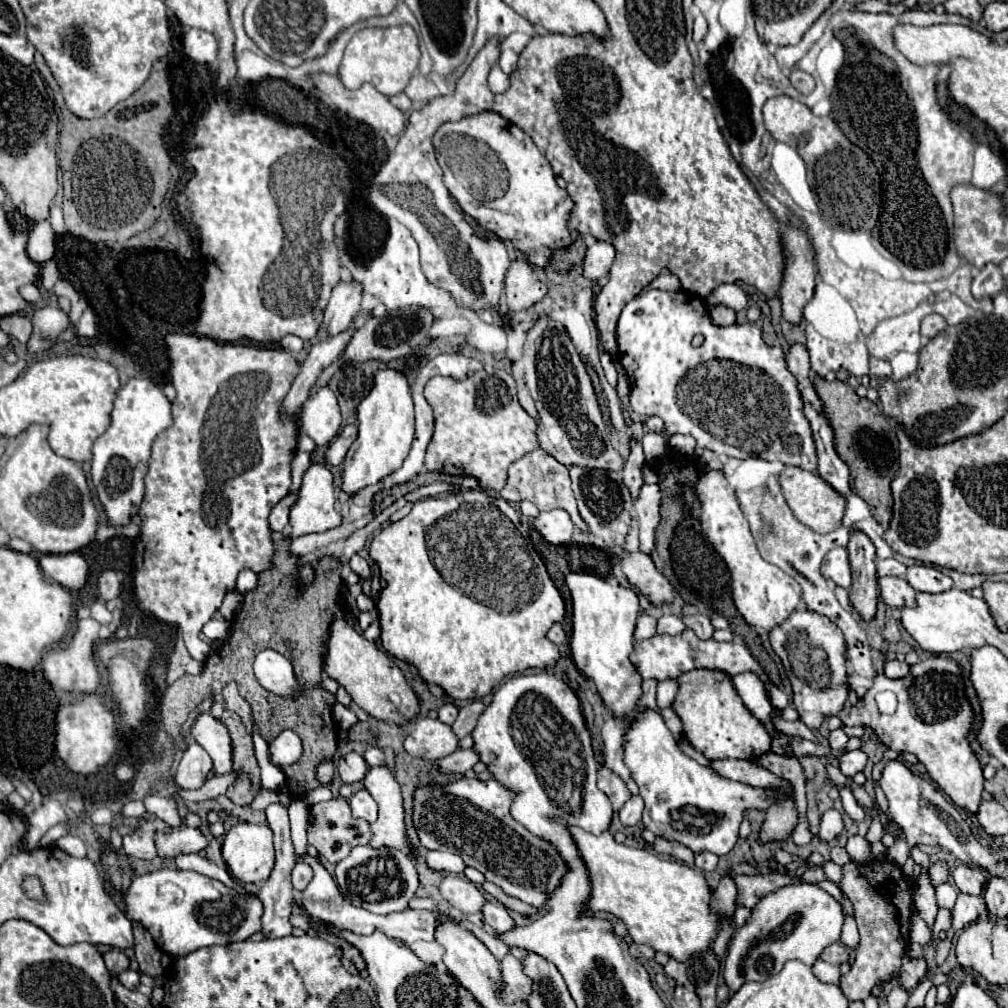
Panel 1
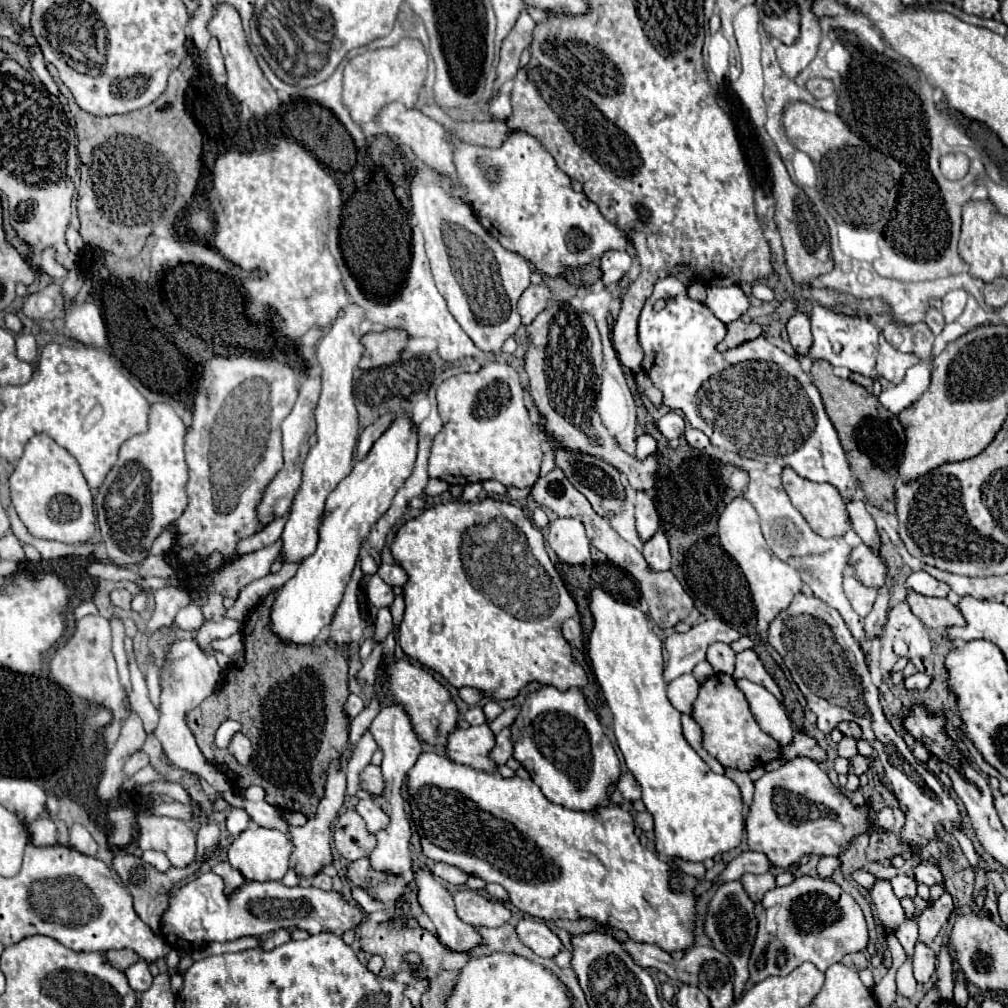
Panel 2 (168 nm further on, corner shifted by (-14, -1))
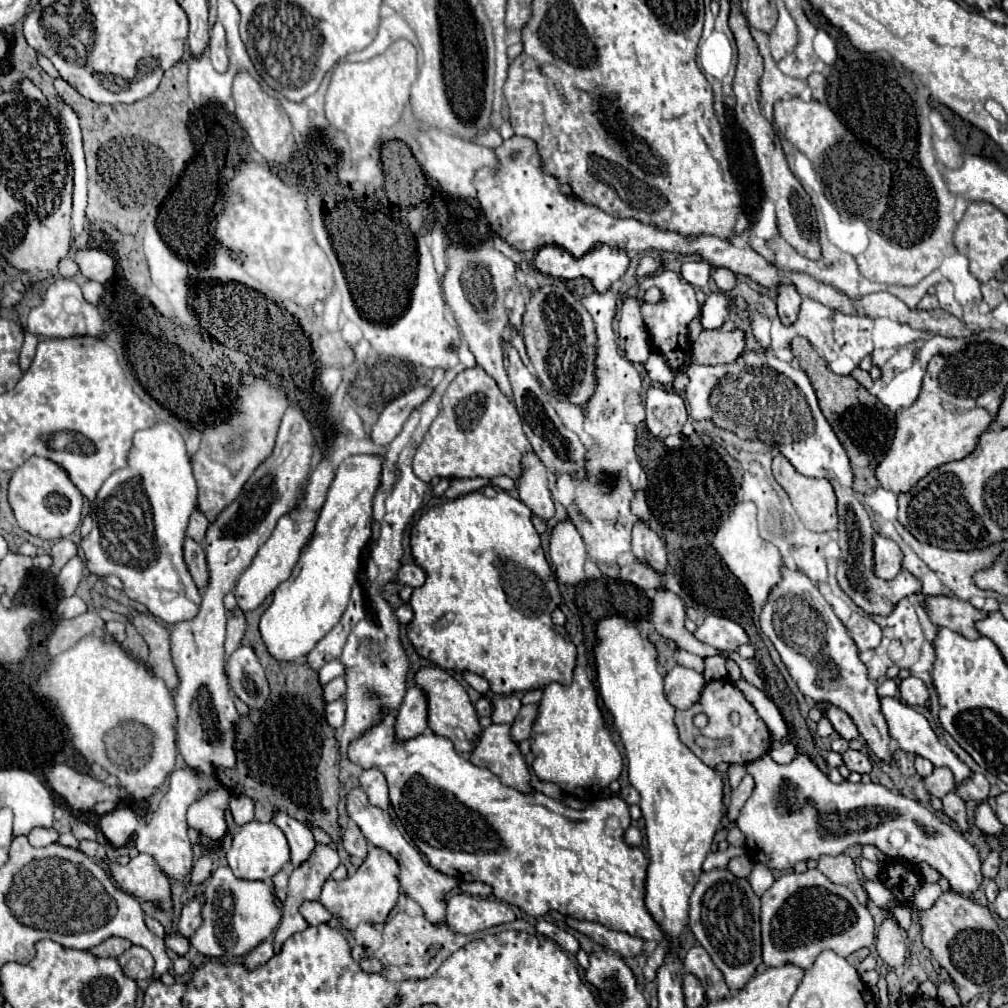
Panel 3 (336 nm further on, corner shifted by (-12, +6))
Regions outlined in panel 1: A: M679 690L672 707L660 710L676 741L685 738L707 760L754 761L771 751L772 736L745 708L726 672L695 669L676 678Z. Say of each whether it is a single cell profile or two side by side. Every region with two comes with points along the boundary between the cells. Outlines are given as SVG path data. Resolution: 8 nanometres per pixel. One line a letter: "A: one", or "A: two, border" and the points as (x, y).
A: two, border (672, 707), (672, 710), (682, 724), (683, 737)

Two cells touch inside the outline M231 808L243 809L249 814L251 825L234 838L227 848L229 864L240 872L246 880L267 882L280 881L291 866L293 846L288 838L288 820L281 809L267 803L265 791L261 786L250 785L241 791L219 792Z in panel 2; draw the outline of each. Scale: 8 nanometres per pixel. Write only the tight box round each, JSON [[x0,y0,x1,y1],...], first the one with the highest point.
[[219,785,288,834],[226,823,293,882]]

